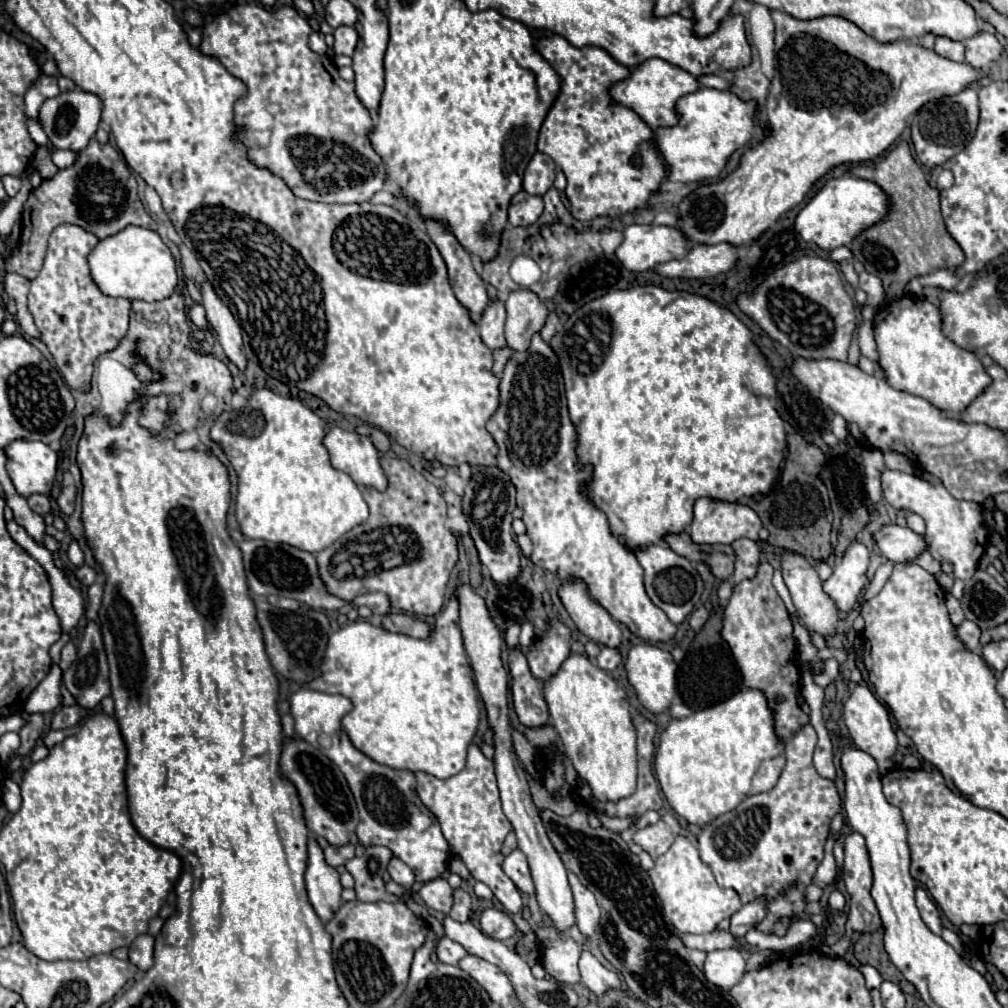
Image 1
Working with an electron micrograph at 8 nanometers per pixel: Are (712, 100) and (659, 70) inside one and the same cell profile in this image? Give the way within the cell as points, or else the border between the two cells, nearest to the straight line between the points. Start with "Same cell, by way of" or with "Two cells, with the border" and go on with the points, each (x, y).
Two cells, with the border (653, 130), (660, 127), (677, 125), (678, 116), (675, 112), (677, 100), (688, 93), (697, 91), (700, 87)

